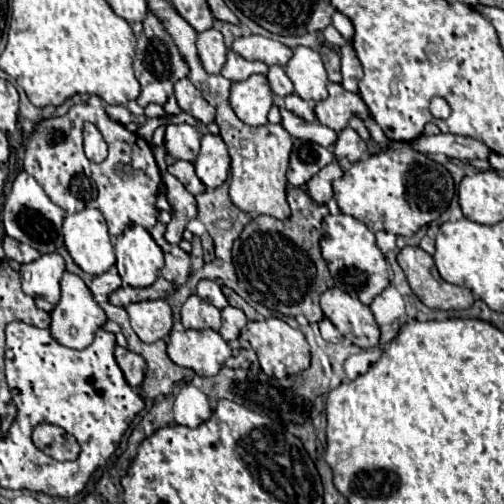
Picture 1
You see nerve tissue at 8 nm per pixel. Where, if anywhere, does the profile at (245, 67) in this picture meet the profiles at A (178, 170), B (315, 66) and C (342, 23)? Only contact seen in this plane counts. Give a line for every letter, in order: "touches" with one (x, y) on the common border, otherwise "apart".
A: apart
B: apart
C: apart

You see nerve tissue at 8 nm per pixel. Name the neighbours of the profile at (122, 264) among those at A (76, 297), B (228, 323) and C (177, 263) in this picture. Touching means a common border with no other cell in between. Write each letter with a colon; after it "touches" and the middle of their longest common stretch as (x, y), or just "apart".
A: apart
B: apart
C: touches (164, 258)

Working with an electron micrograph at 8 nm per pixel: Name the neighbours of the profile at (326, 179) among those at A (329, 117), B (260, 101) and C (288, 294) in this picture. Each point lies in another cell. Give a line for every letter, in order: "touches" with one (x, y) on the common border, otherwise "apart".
A: apart
B: apart
C: touches (312, 198)

